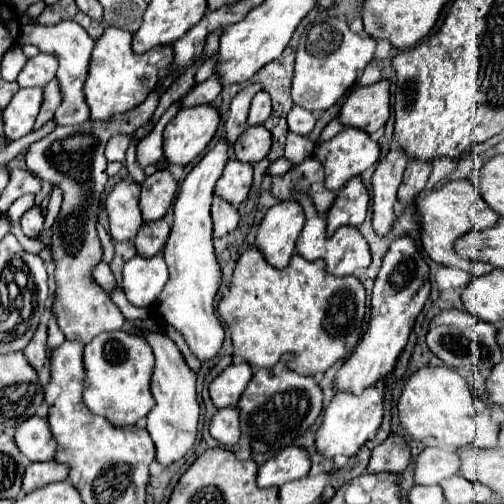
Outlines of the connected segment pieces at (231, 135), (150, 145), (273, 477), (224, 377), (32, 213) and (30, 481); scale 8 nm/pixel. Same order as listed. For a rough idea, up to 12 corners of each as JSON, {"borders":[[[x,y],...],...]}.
{"borders":[[[261,83],[235,95],[225,123],[225,139],[233,145],[247,127],[249,105]],[[177,103],[159,119],[139,143],[137,161],[145,165],[163,159],[161,137],[165,125],[177,115]],[[287,447],[257,473],[259,487],[303,479],[311,461],[305,449]],[[231,363],[209,383],[217,409],[237,407],[253,369]],[[35,205],[21,217],[25,237],[37,237],[43,227],[41,209]],[[57,461],[29,463],[23,493],[65,481],[67,467]]]}

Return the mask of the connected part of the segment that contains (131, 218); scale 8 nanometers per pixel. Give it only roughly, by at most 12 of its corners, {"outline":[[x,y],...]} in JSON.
{"outline":[[125,177],[107,195],[115,241],[137,235],[139,185]]}

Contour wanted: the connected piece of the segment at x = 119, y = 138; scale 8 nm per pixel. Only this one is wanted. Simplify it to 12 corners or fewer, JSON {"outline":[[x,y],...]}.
{"outline":[[112,137],[105,149],[108,162],[123,163],[131,139]]}

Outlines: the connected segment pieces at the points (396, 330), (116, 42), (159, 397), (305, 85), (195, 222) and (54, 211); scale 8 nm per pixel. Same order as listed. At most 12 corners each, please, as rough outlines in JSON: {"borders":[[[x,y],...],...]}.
{"borders":[[[411,237],[379,269],[369,331],[335,393],[359,395],[393,371],[429,297]],[[107,27],[83,87],[91,119],[141,105],[171,47],[143,55]],[[131,327],[153,349],[147,431],[161,465],[193,447],[195,373],[177,345]],[[343,19],[299,43],[293,101],[325,111],[373,59],[375,41]],[[219,139],[173,205],[169,283],[153,311],[201,363],[225,331],[213,299],[213,187],[231,157]],[[53,185],[43,232],[51,230],[61,209],[61,189]]]}

